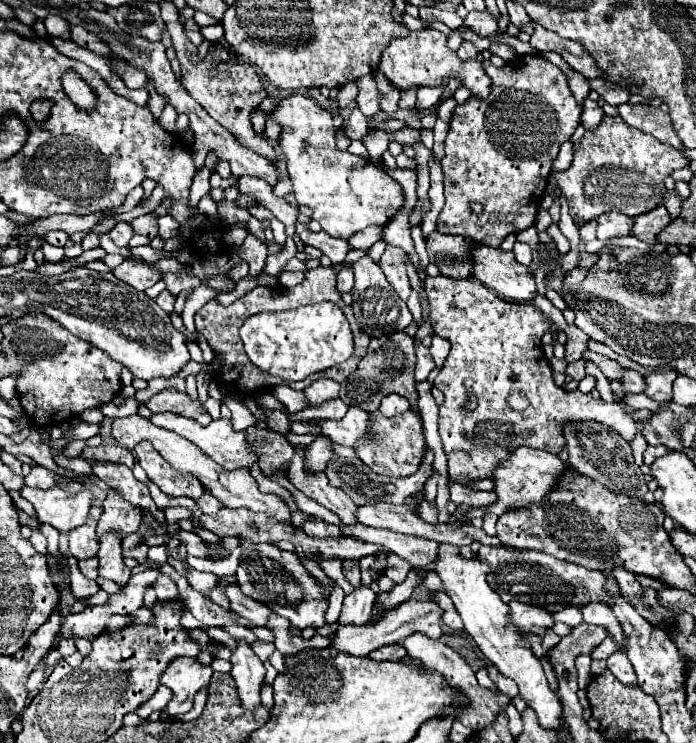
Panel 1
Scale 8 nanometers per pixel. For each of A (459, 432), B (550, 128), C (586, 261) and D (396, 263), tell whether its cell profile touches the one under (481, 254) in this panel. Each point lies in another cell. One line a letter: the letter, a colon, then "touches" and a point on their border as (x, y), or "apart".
A: touches (497, 293)
B: touches (486, 244)
C: apart
D: apart

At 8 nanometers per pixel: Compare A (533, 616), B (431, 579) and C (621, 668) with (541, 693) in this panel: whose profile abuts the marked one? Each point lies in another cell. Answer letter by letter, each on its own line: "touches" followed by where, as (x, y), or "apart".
A: touches (513, 623)
B: touches (439, 578)
C: apart

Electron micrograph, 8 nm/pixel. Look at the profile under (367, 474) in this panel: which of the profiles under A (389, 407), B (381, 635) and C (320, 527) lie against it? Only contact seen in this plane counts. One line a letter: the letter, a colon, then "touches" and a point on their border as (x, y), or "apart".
A: apart
B: apart
C: apart

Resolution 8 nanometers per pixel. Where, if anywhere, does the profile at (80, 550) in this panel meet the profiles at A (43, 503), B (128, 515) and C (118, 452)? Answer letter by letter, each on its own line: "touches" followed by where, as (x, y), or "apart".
A: touches (85, 521)
B: touches (98, 520)
C: apart

